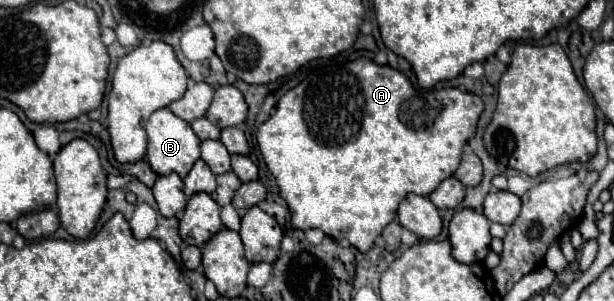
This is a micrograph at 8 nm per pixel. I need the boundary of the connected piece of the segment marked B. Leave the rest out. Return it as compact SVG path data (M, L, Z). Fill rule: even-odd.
M161 108L151 114L151 118L147 120L147 138L149 138L147 160L153 168L153 172L157 172L157 174L177 172L181 178L185 178L199 158L201 140L195 136L193 128L185 120L175 116L169 108Z

